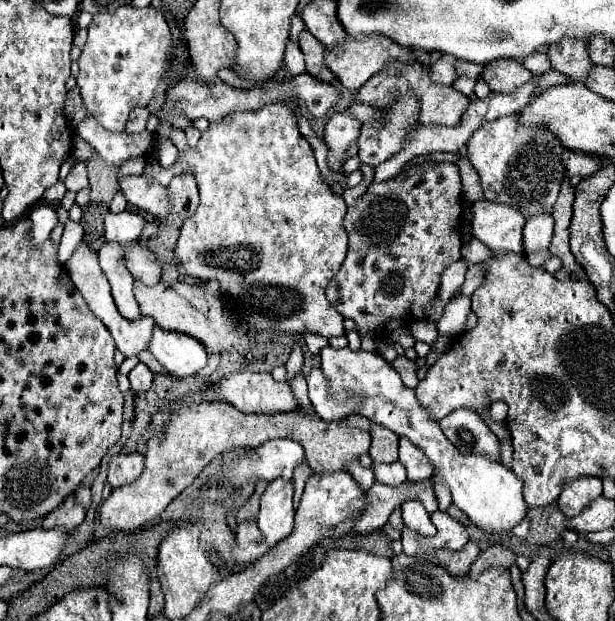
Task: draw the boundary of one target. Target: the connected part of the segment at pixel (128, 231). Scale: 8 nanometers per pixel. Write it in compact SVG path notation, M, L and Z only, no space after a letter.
M123 211L119 215L107 213L107 217L105 217L105 239L119 243L119 245L133 243L141 237L145 225L147 225L147 221L137 213L129 213L129 211Z

